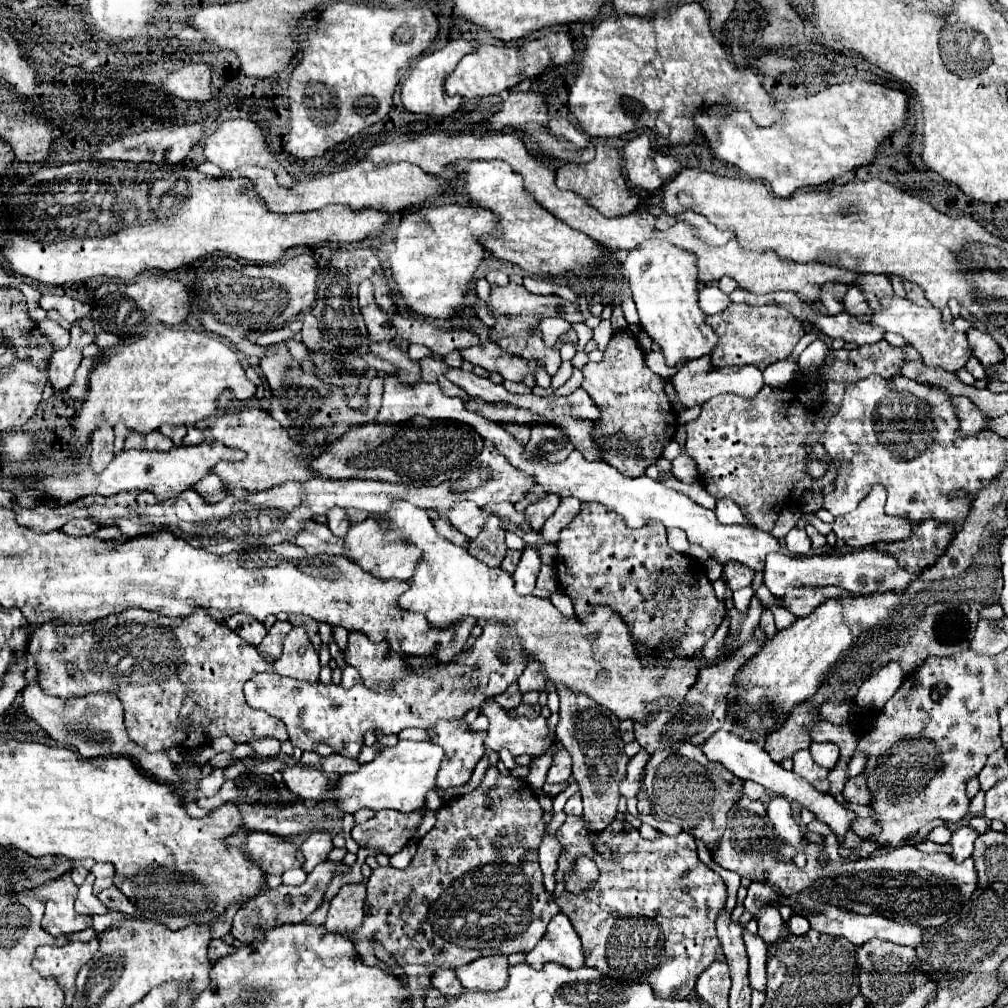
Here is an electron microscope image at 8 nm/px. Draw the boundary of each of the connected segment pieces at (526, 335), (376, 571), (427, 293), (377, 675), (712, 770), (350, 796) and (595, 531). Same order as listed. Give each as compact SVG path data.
M508 283L504 287L492 285L490 287L490 299L486 301L486 305L488 305L488 309L496 321L494 327L490 327L490 339L496 341L510 355L540 361L550 375L554 375L558 371L560 355L550 353L550 349L544 345L538 321L542 317L562 317L570 323L576 323L576 321L586 321L590 317L588 301L584 297L578 297L574 303L570 303L558 295L534 295L524 285L518 285L518 283Z
M370 515L362 523L356 523L348 529L348 533L344 537L342 555L346 559L354 561L364 573L374 575L382 581L388 581L388 579L408 581L408 577L412 577L412 569L416 567L416 561L420 561L420 553L416 553L416 549L412 549L408 545L400 545L400 541L396 541L396 537L384 537L384 533L380 533L380 525L376 525L376 515Z
M432 203L404 213L388 259L392 279L408 307L440 319L460 313L464 309L462 297L468 293L468 283L484 257L484 247L478 243L478 237L490 233L494 225L496 217L486 209L464 207L460 203Z
M360 631L350 633L344 655L346 661L360 671L364 685L372 689L376 689L380 681L388 681L388 677L400 677L400 673L404 673L406 669L406 657L392 651L386 641L372 643Z
M682 743L676 749L658 749L650 755L650 761L644 767L642 777L648 801L656 815L664 821L680 825L684 831L692 833L704 841L704 845L712 845L716 837L720 837L720 829L724 829L726 813L734 805L734 801L742 793L744 781L740 781L734 773L724 769L724 765L716 761L708 761L704 753L692 743Z
M398 741L396 747L382 749L372 763L362 765L356 773L342 775L334 787L334 801L344 813L356 813L362 807L374 811L396 809L404 813L422 809L426 795L438 791L436 775L444 757L444 749L432 741Z
M584 503L576 519L560 531L556 547L558 583L574 603L580 621L598 605L606 605L620 613L632 629L632 639L640 639L640 645L656 649L660 643L678 643L676 649L652 655L652 663L692 657L716 633L726 615L726 607L716 599L704 569L692 557L670 549L662 525L632 529L616 513L604 511L600 503Z

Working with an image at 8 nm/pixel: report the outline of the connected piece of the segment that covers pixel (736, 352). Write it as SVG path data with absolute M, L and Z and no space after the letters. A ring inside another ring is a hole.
M730 303L722 313L708 315L706 323L712 325L716 335L720 337L718 345L710 355L712 365L718 369L730 365L756 365L764 371L768 365L786 359L792 353L794 345L806 333L804 325L798 323L790 311L778 305L750 307L746 303Z

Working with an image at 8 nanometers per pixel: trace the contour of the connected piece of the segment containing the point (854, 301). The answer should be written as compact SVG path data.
M850 287L842 299L842 305L844 305L844 311L850 313L852 317L856 317L858 321L870 321L870 315L872 315L872 309L868 307L868 303L864 301L862 293L856 291L854 287Z

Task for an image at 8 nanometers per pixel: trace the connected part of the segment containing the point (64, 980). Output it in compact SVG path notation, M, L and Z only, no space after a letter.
M92 939L90 943L68 943L62 947L50 947L44 945L36 951L36 961L32 963L40 973L52 975L64 989L66 993L66 1007L72 1005L74 993L76 993L76 975L82 965L86 965L96 949L98 949L98 939Z

